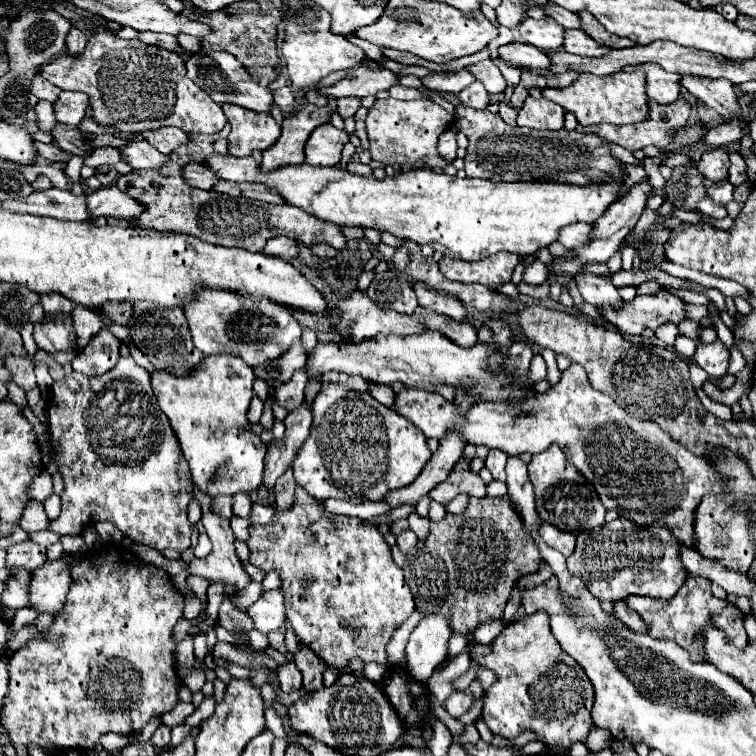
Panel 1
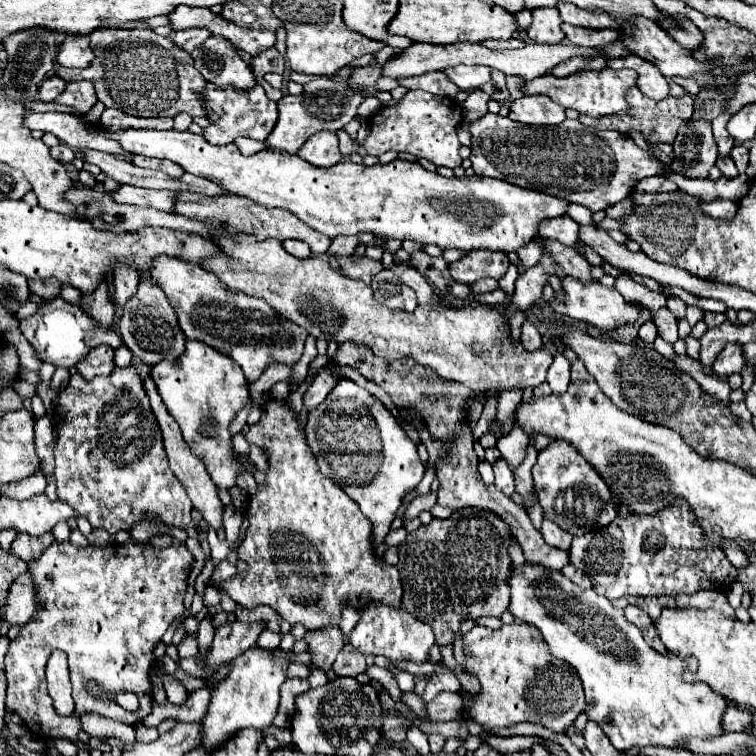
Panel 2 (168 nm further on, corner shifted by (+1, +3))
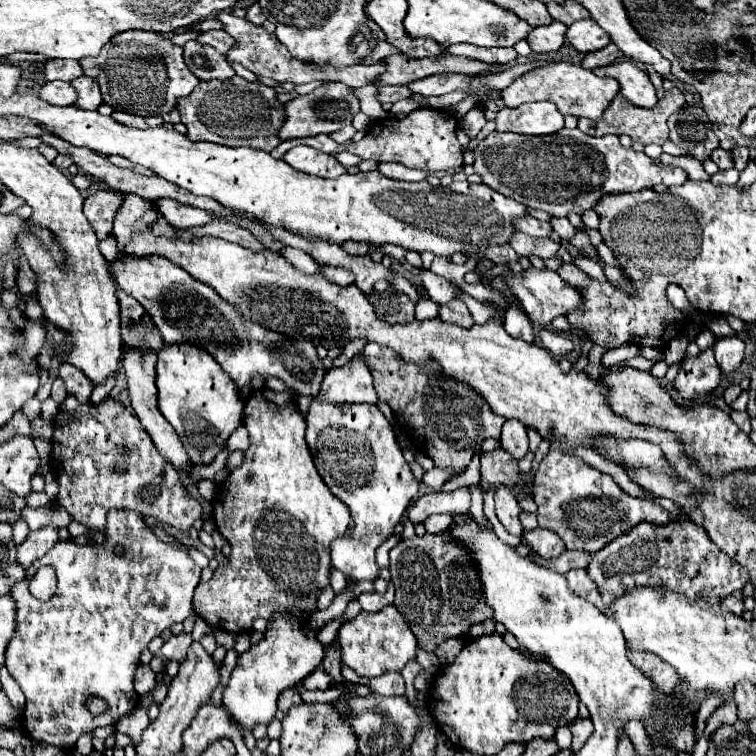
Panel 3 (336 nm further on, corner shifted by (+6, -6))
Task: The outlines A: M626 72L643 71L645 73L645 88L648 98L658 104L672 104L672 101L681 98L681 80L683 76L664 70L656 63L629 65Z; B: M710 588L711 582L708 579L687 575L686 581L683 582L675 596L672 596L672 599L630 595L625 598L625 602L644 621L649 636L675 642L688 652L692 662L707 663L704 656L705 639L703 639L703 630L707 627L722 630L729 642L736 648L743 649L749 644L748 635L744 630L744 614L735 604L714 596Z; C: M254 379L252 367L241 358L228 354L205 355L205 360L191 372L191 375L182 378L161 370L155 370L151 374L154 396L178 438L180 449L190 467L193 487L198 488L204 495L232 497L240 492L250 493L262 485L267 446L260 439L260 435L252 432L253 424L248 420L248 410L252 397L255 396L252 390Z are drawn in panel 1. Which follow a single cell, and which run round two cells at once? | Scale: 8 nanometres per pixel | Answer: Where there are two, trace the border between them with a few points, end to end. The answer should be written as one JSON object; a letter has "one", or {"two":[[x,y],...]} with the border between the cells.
{"A":"one","B":"one","C":"one"}

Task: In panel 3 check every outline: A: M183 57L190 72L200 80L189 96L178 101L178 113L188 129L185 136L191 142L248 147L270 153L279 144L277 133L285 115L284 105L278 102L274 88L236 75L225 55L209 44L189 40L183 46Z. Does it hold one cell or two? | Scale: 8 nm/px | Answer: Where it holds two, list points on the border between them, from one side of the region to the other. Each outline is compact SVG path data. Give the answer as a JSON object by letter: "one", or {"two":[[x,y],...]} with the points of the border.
{"A":{"two":[[237,75],[234,75],[229,80],[200,81]]}}

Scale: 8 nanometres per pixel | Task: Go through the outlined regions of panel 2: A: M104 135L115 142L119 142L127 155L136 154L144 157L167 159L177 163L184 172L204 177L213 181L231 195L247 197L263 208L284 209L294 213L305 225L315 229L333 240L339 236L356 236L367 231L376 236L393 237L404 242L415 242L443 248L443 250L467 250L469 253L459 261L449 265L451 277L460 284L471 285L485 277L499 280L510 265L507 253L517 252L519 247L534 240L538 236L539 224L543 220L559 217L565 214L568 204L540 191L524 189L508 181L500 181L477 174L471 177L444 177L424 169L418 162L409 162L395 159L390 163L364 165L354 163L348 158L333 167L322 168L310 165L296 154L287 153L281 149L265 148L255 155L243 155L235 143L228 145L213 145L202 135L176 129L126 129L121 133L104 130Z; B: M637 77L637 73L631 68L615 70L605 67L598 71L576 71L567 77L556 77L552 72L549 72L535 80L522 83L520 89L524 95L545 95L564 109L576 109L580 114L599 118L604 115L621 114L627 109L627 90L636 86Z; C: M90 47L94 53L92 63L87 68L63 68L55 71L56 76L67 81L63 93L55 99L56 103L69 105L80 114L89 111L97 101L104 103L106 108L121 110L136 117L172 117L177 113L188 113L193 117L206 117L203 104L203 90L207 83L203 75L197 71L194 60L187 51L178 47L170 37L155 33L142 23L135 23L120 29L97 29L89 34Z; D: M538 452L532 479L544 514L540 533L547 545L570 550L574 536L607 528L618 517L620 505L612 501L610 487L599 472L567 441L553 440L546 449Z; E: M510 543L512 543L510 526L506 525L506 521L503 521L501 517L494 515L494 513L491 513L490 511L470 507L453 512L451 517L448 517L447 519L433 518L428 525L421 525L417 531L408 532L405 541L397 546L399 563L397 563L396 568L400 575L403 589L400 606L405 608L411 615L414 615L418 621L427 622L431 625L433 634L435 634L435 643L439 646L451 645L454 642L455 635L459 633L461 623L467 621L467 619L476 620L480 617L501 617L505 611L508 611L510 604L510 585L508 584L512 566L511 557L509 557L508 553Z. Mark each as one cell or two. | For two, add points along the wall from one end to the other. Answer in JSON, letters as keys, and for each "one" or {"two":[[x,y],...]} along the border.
{"A":{"two":[[469,252],[472,249],[484,248],[499,250],[506,254]]},"B":"one","C":{"two":[[68,83],[74,80],[88,79],[93,85],[94,93],[98,100]]},"D":{"two":[[544,518],[552,520],[573,536]]},"E":"one"}

